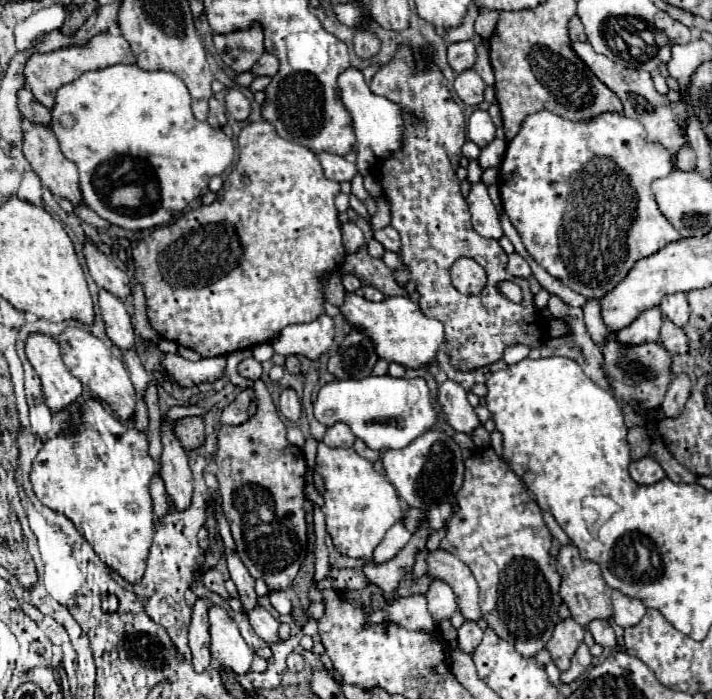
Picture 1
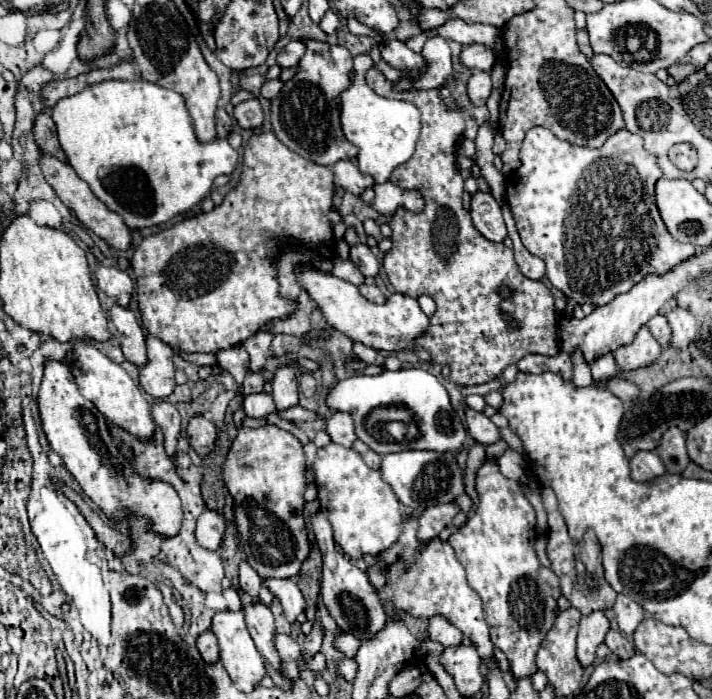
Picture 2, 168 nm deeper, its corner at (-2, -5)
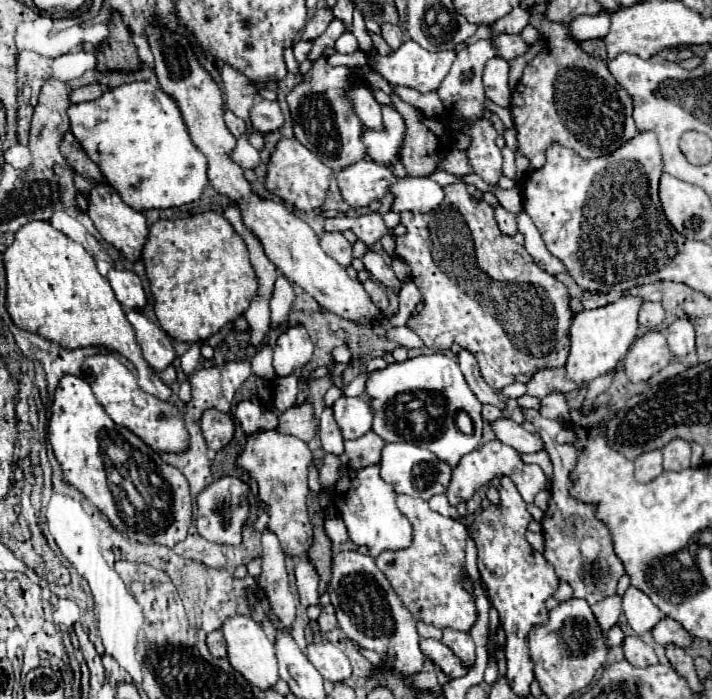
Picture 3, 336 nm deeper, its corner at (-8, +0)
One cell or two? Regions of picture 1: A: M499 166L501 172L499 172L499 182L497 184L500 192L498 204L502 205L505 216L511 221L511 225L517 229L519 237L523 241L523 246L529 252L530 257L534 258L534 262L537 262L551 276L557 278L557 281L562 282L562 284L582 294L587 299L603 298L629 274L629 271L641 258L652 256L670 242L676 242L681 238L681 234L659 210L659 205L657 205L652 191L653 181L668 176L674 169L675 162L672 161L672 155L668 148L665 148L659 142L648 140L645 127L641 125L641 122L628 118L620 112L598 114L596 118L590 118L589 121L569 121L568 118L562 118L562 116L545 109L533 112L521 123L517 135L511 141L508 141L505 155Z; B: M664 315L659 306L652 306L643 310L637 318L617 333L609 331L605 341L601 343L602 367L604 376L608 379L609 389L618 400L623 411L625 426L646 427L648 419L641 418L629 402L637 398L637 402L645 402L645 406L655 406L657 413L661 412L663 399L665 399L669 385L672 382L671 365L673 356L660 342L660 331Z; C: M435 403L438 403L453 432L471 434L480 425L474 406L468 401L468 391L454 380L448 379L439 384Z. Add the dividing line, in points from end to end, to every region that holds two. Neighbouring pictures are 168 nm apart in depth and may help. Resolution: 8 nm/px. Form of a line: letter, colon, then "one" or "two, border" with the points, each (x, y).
A: one
B: two, border (616, 333), (616, 338), (626, 344), (659, 341)
C: one

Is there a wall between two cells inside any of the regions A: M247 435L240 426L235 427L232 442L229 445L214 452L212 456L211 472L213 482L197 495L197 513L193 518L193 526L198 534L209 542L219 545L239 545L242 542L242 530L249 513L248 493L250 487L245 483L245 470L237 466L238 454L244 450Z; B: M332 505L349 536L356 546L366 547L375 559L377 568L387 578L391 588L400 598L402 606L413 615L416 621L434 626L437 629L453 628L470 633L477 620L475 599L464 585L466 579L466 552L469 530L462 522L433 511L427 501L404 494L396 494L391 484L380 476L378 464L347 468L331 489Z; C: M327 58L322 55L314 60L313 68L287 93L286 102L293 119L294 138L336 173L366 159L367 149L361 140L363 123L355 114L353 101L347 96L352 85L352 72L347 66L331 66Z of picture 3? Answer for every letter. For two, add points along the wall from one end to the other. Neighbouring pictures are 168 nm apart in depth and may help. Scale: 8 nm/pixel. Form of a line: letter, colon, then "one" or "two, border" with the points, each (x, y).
A: two, border (214, 479), (224, 475), (232, 475), (243, 480)
B: two, border (398, 495), (396, 505), (411, 525), (411, 540), (404, 548), (381, 551), (374, 558)
C: one

